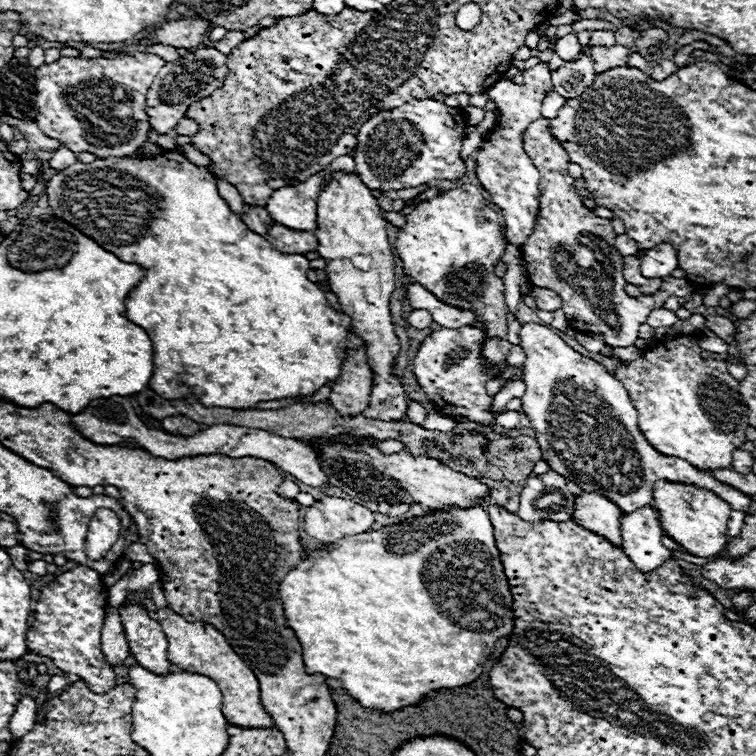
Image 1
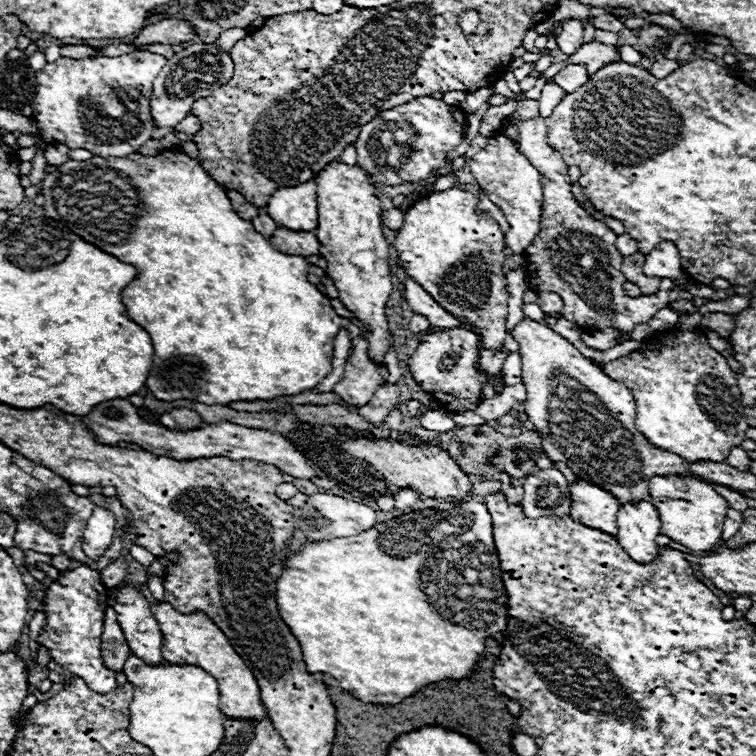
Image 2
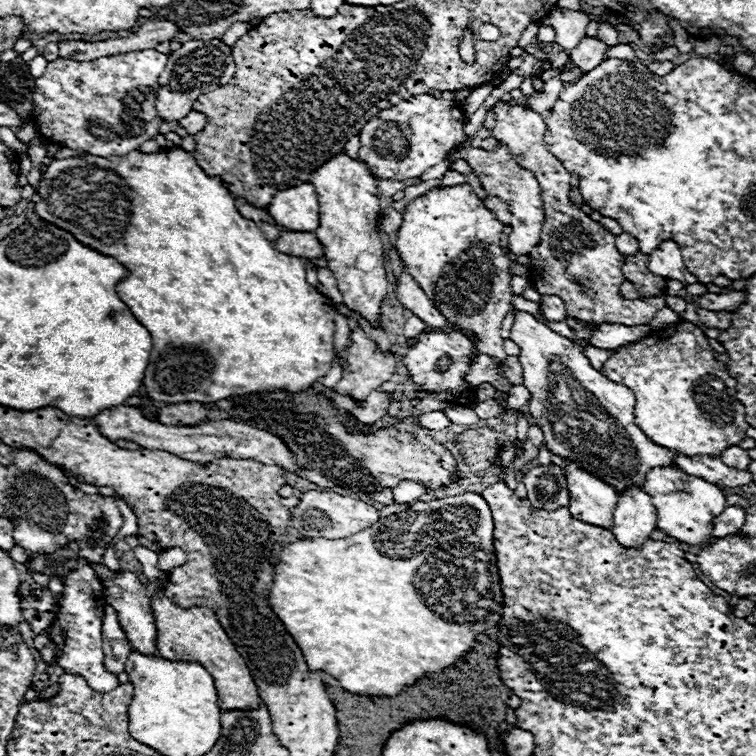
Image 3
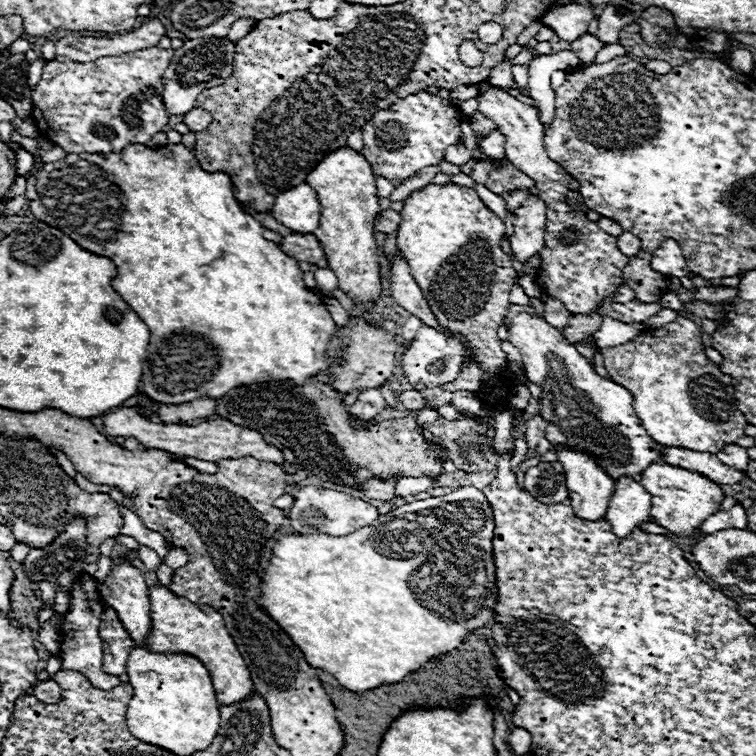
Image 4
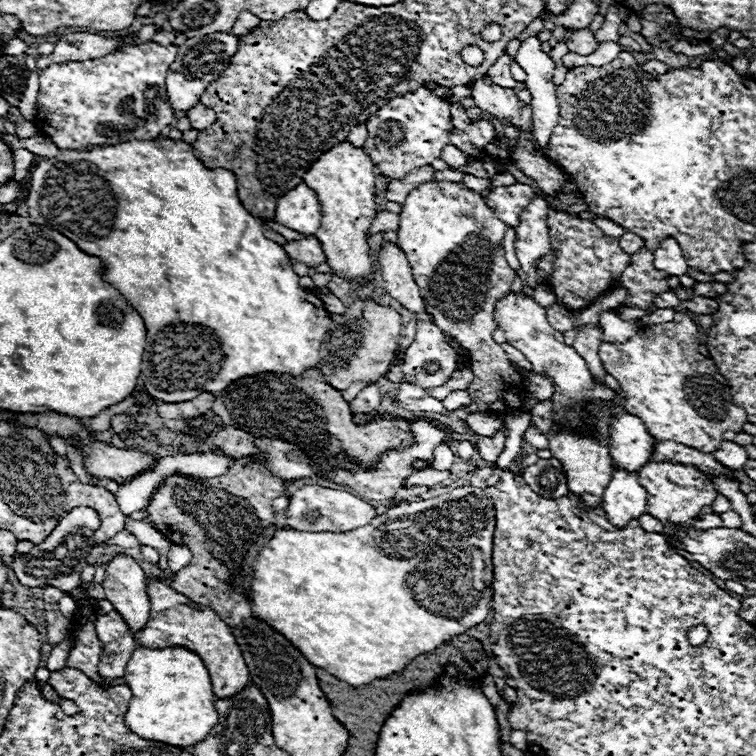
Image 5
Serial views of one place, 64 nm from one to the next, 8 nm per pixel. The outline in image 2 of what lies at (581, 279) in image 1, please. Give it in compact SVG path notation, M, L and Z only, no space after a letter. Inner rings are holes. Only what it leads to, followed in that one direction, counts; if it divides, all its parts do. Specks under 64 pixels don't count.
M542 116L530 118L526 122L514 124L508 118L502 120L500 128L506 132L518 150L536 166L542 182L542 222L540 234L526 248L526 272L528 282L534 292L556 292L564 300L564 318L576 322L580 328L602 330L602 328L620 328L630 334L638 324L648 324L650 318L668 306L668 292L672 284L678 284L680 290L686 290L684 282L662 280L660 290L652 295L632 298L624 294L622 284L626 282L620 272L622 254L616 250L616 234L600 220L594 220L570 192L568 168L562 156L546 144L546 124Z

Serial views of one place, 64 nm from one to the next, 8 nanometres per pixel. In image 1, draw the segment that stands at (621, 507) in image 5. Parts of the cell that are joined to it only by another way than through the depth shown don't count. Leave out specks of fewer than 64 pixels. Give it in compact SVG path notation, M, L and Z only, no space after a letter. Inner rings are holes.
M642 506L642 510L622 514L620 528L622 550L642 572L652 572L660 566L660 562L670 558L672 552L662 544L664 534L654 508Z

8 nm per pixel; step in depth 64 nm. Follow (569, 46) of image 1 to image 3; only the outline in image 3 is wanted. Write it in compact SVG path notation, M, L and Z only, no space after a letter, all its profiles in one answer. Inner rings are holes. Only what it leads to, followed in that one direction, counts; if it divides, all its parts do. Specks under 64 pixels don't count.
M554 8L548 18L542 20L544 26L552 26L556 30L556 44L560 44L566 52L576 48L576 44L586 36L586 26L590 18L584 10L560 10Z

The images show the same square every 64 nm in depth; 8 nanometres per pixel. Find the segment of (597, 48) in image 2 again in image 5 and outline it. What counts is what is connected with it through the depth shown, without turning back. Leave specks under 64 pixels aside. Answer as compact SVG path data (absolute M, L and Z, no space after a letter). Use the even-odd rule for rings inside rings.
M584 28L584 30L574 30L574 32L564 30L564 42L568 44L568 50L570 50L570 52L582 54L582 56L592 54L592 52L596 50L596 46L598 46L594 34L592 34L588 28Z

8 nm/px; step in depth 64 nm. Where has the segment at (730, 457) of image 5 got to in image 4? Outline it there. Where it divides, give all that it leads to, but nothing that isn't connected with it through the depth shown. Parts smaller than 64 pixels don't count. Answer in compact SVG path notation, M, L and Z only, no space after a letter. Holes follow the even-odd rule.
M732 444L732 446L724 446L724 450L720 450L720 454L716 454L718 456L718 460L720 462L724 462L726 466L730 466L730 468L736 468L736 470L746 470L746 466L748 466L748 462L750 462L750 458L748 458L748 454L746 454L746 448L740 448L740 446L736 446L736 444Z

